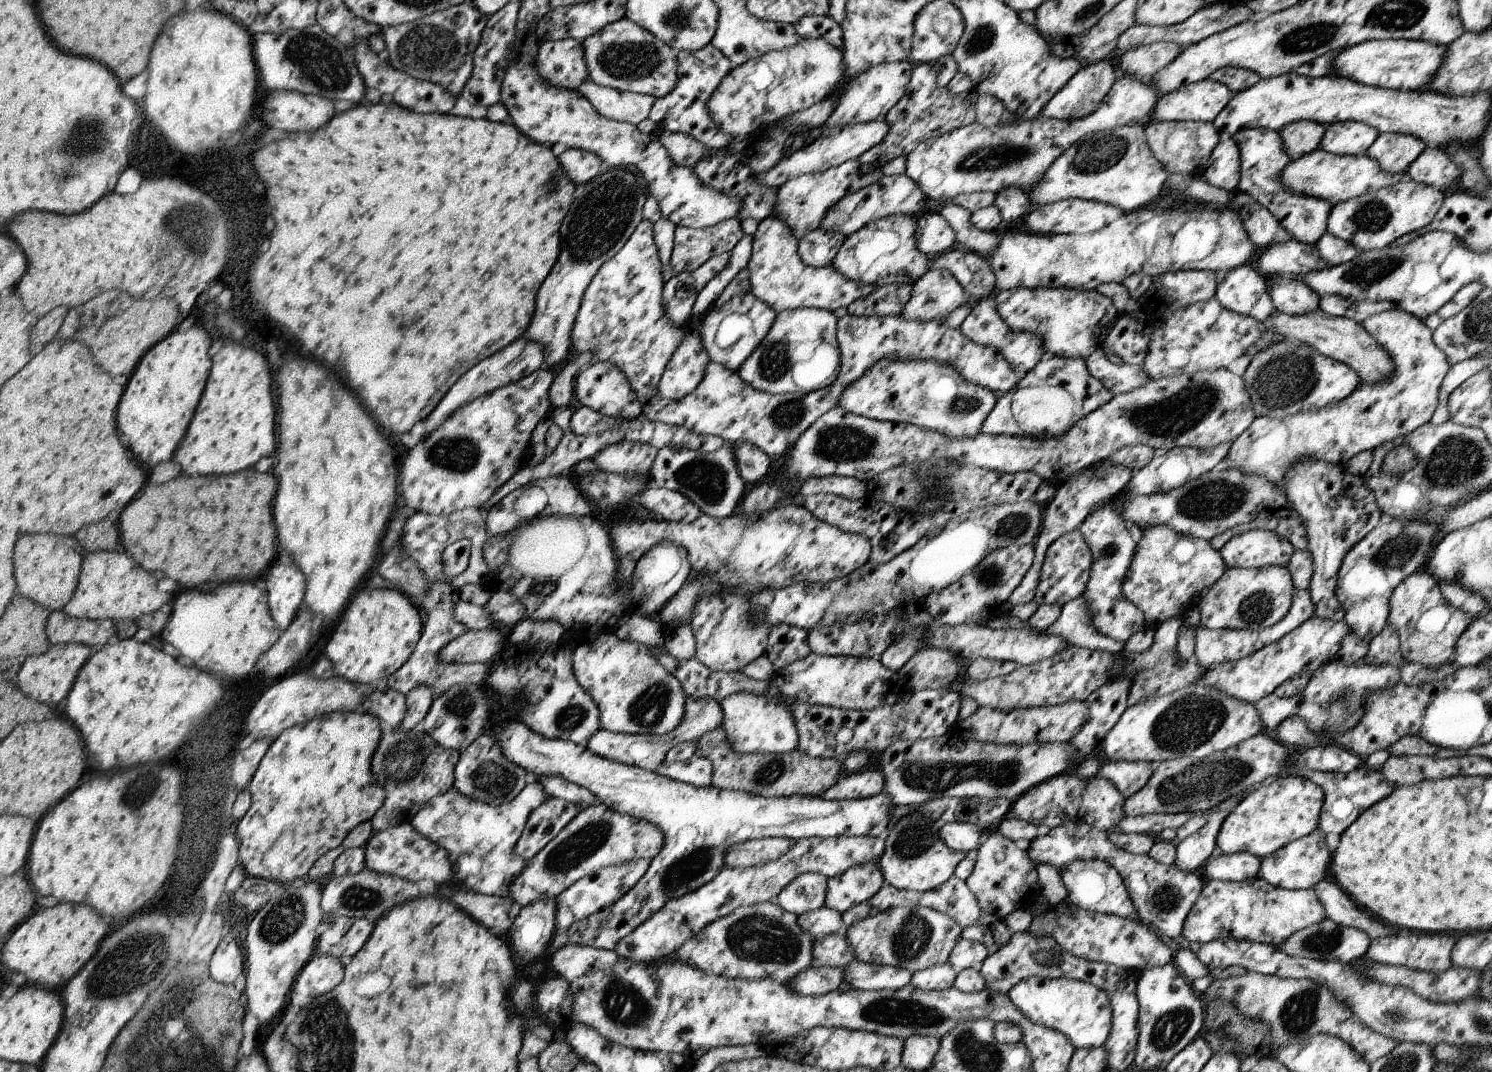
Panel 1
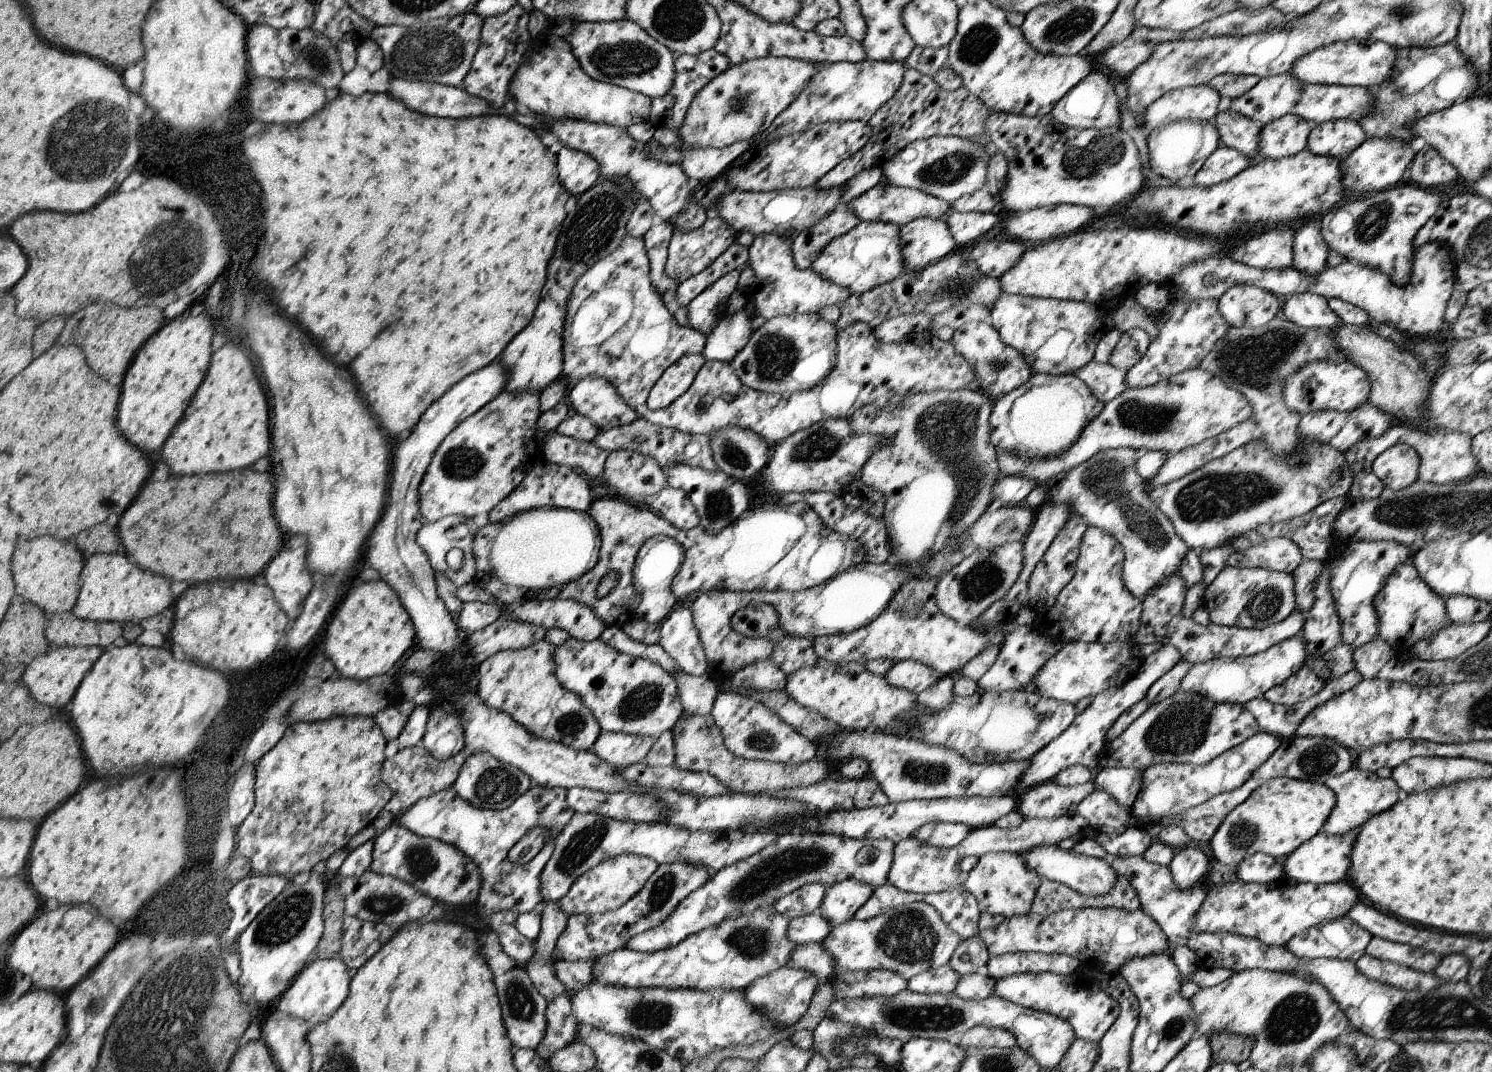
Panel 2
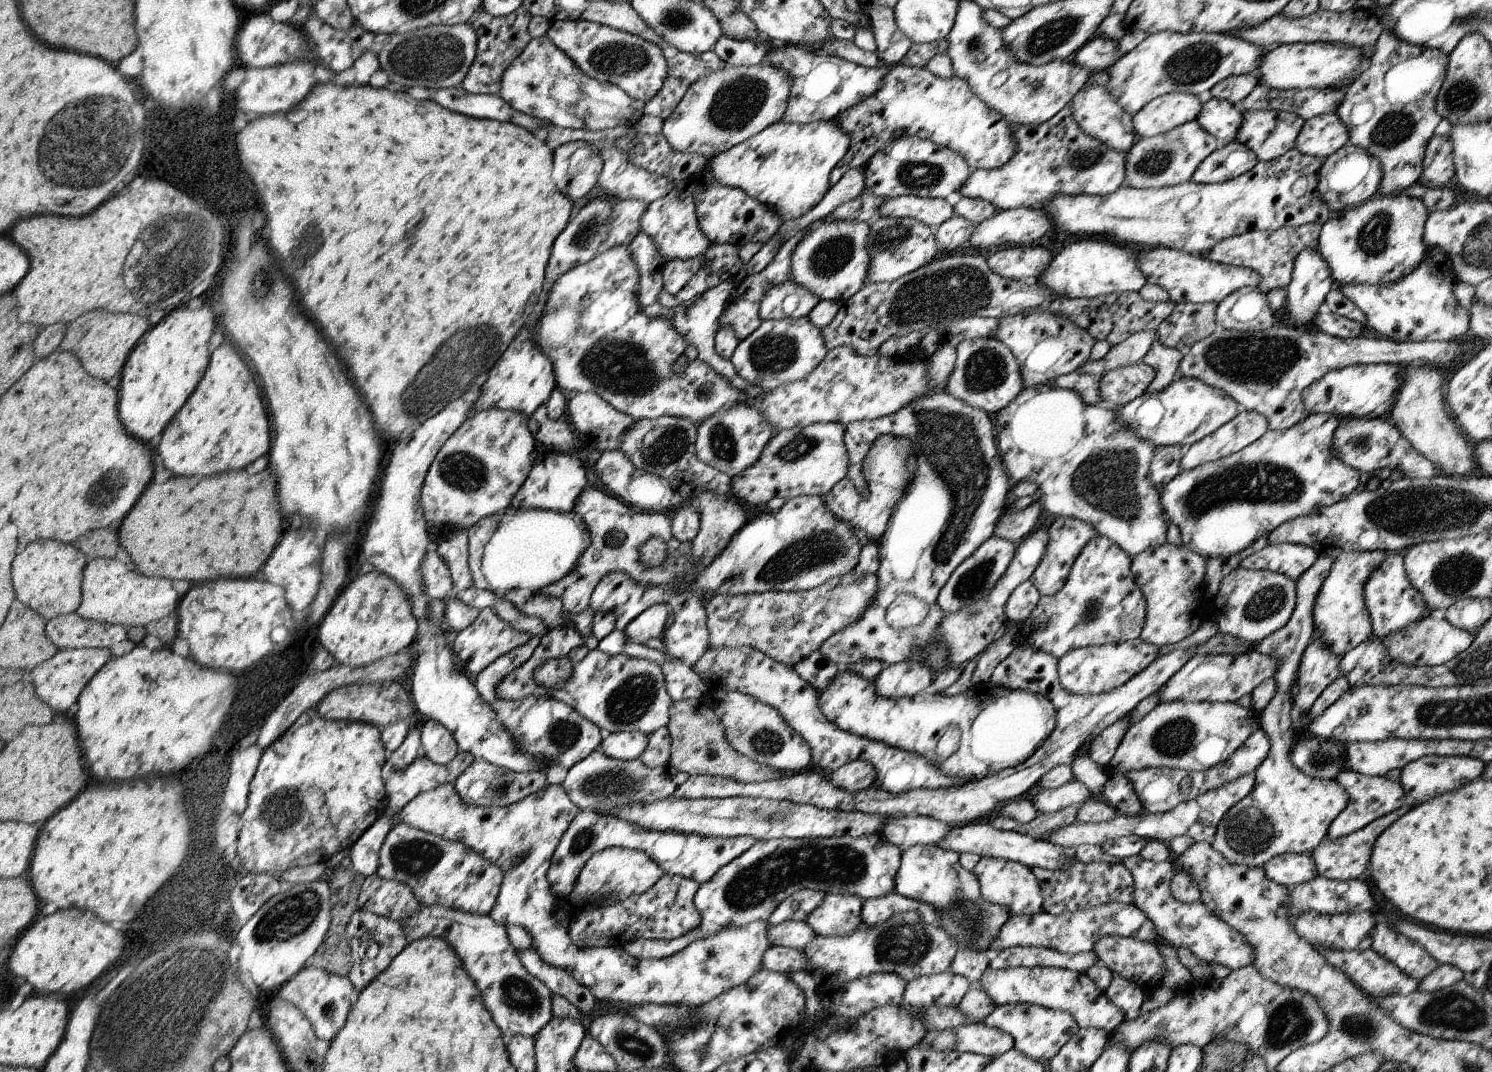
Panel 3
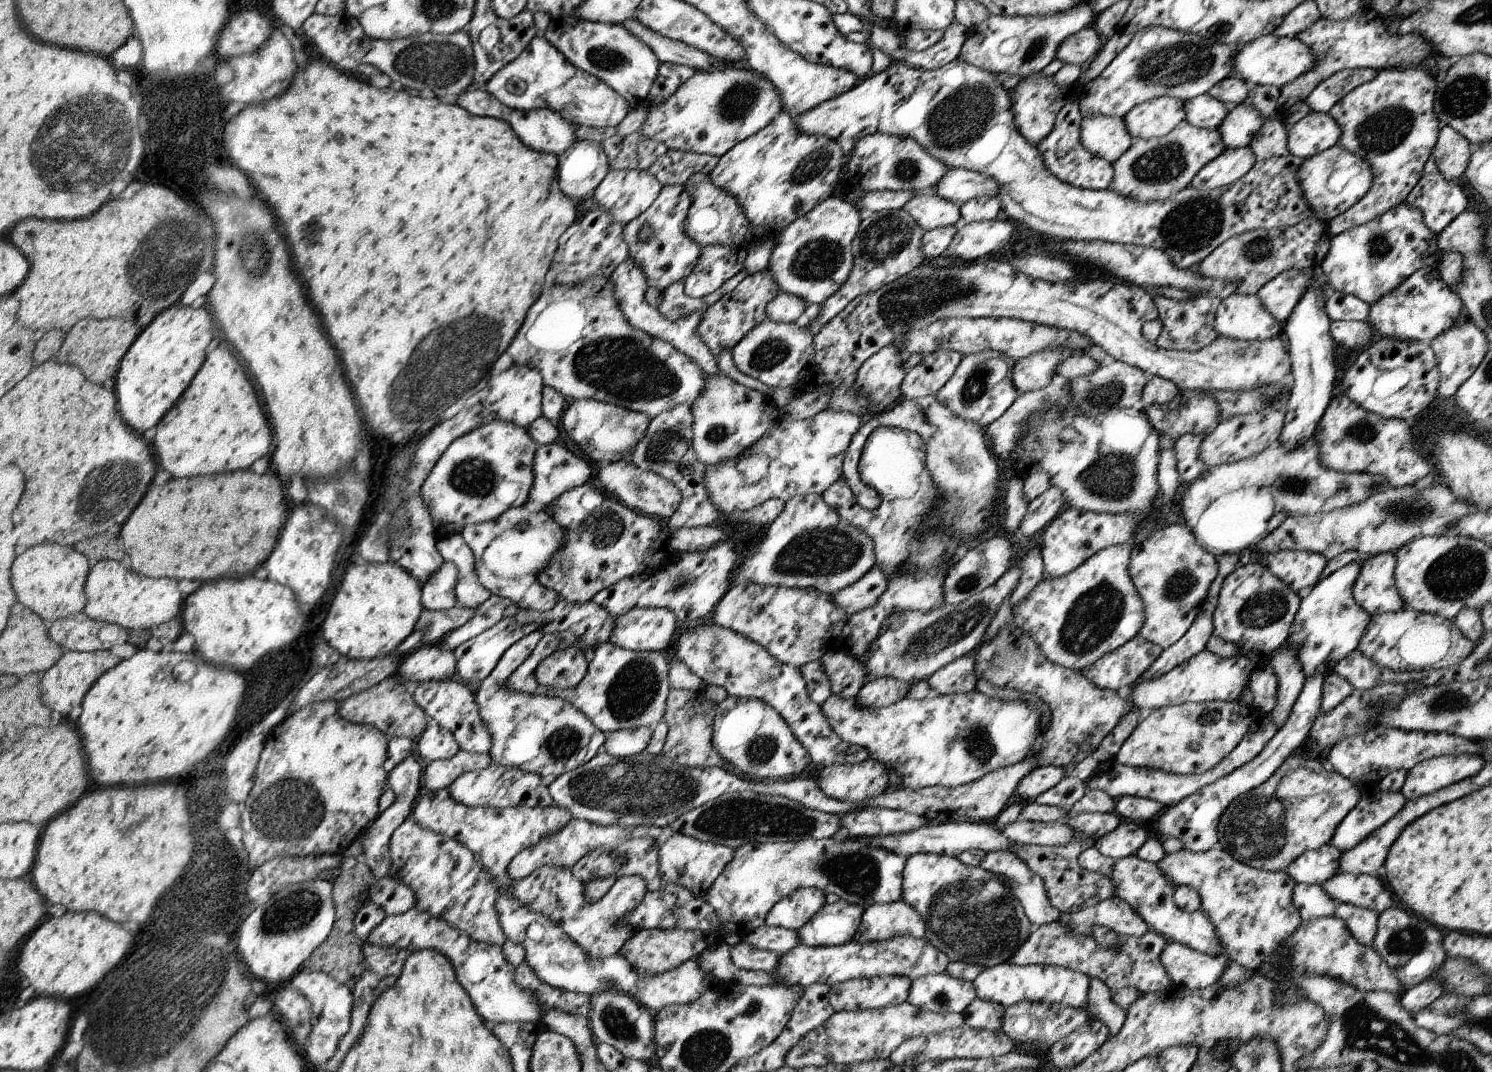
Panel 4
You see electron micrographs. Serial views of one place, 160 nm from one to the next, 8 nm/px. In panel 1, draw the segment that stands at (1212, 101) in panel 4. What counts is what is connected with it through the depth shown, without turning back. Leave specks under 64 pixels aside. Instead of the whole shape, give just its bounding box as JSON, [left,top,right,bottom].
[1233,128,1332,245]

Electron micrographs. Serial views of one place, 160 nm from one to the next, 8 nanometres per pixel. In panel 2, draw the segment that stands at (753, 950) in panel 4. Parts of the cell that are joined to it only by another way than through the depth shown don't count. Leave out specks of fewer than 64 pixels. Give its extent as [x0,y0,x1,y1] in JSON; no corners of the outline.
[789,943,836,981]

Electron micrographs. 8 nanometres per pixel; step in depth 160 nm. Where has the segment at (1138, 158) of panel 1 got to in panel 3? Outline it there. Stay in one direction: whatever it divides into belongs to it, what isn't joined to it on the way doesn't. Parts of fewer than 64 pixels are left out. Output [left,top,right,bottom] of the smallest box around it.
[959,104,1126,211]

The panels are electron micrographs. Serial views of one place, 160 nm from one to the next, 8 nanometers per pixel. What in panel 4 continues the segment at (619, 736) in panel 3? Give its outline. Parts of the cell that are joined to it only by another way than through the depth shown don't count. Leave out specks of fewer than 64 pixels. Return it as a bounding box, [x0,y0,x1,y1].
[602,728,652,758]

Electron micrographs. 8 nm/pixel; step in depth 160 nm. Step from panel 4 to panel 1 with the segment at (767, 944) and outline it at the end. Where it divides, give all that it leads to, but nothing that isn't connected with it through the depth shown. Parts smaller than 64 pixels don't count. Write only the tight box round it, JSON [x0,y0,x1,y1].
[799,906,844,940]

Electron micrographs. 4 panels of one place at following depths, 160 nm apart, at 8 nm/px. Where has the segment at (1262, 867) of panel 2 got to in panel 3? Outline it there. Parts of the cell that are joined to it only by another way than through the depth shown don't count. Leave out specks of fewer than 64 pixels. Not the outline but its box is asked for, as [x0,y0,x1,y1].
[1262,853,1318,887]

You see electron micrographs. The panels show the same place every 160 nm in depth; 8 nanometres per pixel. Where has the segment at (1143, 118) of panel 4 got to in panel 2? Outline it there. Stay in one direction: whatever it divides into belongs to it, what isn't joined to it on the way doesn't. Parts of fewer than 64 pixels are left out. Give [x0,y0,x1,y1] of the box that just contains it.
[1142,85,1220,132]

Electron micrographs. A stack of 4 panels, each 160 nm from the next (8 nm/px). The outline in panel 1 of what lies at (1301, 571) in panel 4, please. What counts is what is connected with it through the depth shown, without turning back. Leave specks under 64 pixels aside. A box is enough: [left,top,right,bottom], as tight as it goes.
[1219,529,1294,568]

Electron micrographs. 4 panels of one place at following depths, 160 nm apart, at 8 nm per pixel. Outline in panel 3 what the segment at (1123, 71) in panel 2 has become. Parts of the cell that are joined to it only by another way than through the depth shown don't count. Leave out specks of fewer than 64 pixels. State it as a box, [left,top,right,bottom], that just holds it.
[1073,36,1126,74]

